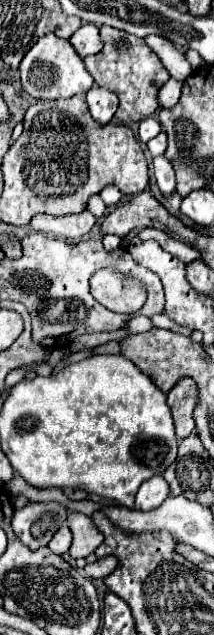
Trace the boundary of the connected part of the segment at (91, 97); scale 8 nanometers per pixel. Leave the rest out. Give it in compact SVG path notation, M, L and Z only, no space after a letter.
M94 85L94 87L86 93L86 101L88 101L88 107L90 107L92 117L94 117L100 125L110 123L110 119L112 119L114 113L116 113L116 107L118 107L116 93Z

